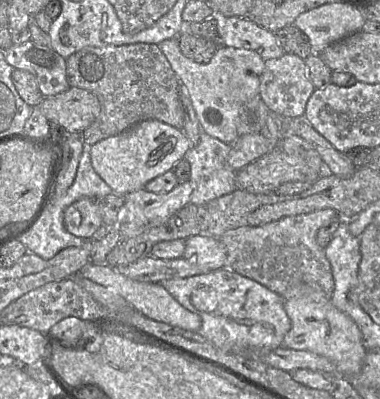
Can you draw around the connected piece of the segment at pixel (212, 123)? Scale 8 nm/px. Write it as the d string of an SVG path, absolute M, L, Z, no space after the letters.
M177 39L164 40L158 46L179 83L186 86L201 131L232 145L239 137L237 127L240 108L246 102L259 97L259 85L265 61L253 50L219 46L208 63L199 64L182 54Z

